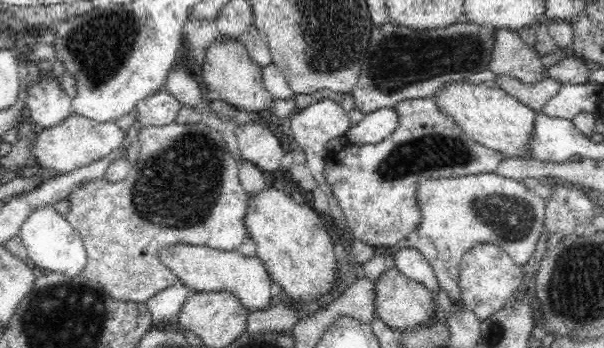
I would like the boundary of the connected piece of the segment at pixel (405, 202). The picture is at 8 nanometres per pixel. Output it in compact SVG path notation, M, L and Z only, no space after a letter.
M434 97L407 99L392 108L397 114L397 124L391 135L375 145L346 145L340 152L327 155L323 173L346 217L349 232L375 248L394 246L419 231L423 216L417 194L422 181L493 173L505 158L465 135L456 121L439 109Z

